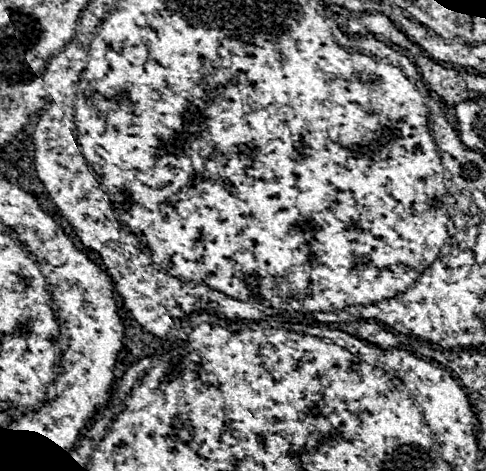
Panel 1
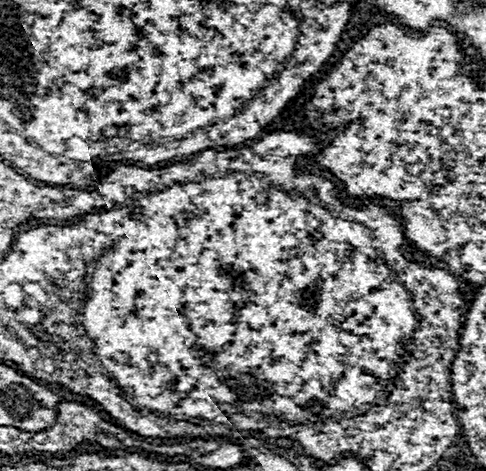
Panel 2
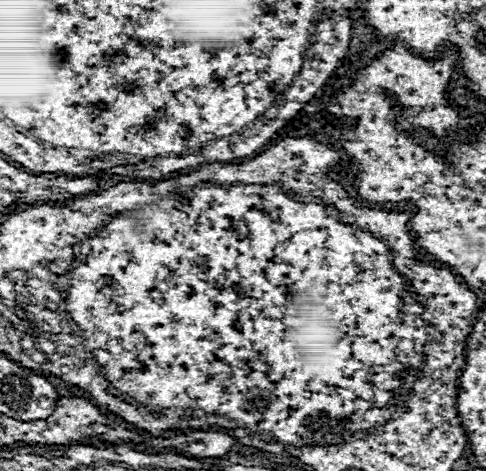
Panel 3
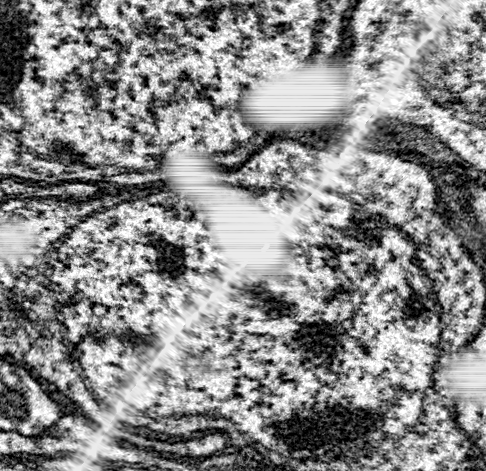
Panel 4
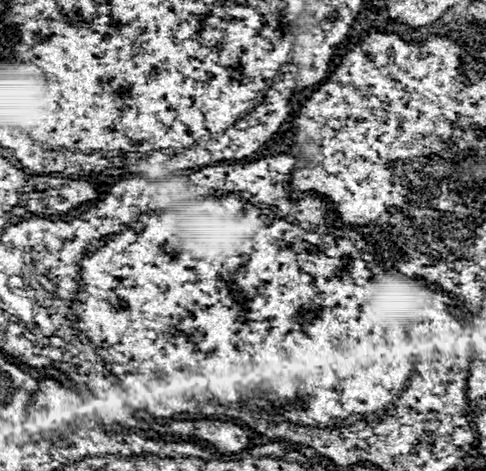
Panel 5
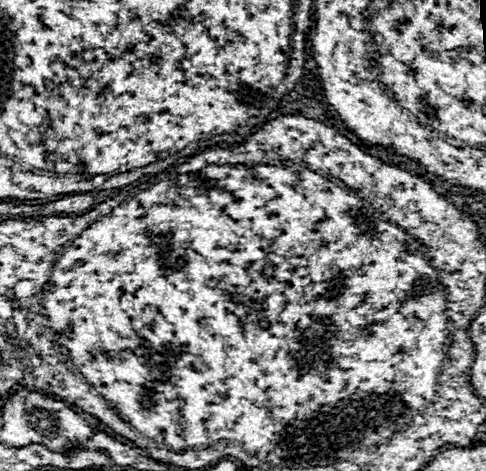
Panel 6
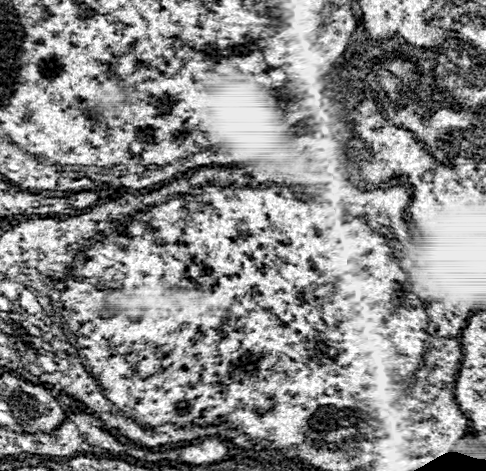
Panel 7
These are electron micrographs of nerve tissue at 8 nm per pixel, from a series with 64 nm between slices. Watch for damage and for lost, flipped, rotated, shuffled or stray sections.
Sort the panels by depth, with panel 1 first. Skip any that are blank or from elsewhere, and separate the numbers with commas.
1, 6, 4, 7, 3, 2, 5

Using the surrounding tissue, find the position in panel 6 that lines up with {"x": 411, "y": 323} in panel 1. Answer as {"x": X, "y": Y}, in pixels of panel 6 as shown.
{"x": 44, "y": 227}

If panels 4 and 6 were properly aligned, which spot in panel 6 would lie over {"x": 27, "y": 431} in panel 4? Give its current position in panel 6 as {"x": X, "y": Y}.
{"x": 55, "y": 442}

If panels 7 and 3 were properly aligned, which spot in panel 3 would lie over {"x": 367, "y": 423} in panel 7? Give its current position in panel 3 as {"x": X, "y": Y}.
{"x": 359, "y": 428}

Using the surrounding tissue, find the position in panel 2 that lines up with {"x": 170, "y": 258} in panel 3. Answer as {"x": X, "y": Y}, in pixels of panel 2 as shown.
{"x": 163, "y": 245}

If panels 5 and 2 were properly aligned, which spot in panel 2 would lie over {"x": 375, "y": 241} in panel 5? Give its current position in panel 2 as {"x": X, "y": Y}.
{"x": 377, "y": 226}

